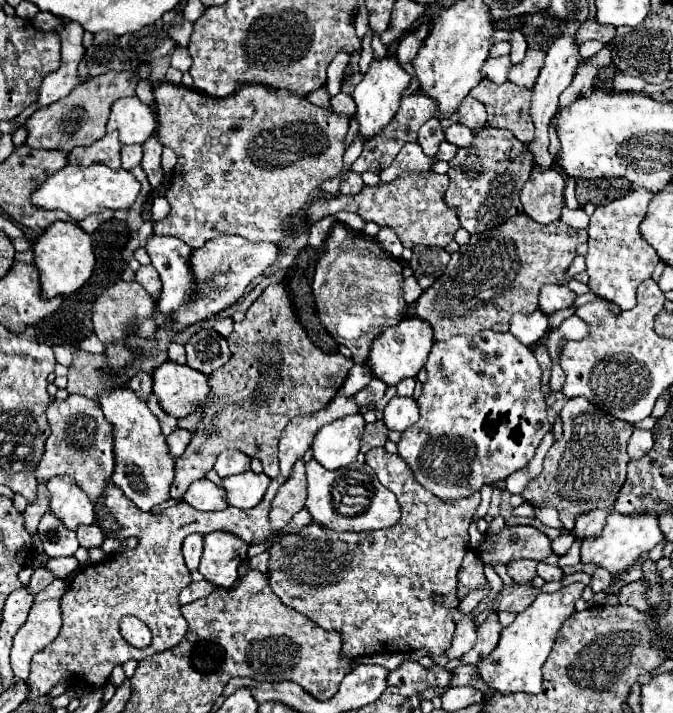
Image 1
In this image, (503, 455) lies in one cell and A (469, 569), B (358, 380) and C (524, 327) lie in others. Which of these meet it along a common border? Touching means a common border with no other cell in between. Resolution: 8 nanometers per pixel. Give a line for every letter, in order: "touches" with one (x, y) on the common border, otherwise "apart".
A: apart
B: apart
C: touches (519, 340)

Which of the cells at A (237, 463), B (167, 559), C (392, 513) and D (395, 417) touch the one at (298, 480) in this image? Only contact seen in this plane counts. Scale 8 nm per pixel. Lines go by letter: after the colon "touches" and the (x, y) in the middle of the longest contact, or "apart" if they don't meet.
A: apart
B: touches (268, 514)
C: touches (306, 485)
D: apart

